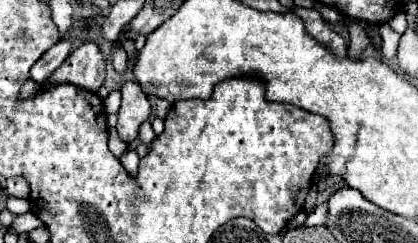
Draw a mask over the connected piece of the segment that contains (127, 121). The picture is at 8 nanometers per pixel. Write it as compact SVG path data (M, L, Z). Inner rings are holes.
M124 82L120 92L122 92L122 106L118 110L116 130L126 144L132 144L138 138L142 122L150 118L152 106L138 82Z

